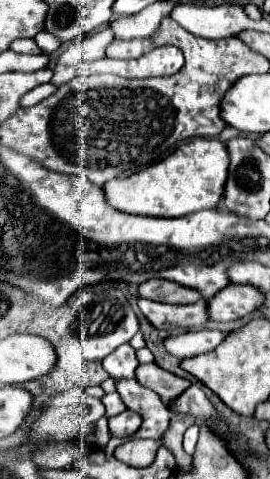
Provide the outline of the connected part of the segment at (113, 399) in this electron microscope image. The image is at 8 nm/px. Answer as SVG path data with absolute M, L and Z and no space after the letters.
M113 392L113 394L105 394L105 396L101 398L101 402L105 404L105 412L111 414L111 416L105 414L105 418L113 418L115 414L121 414L121 412L125 410L125 404L119 400L119 394L117 394L117 392Z

